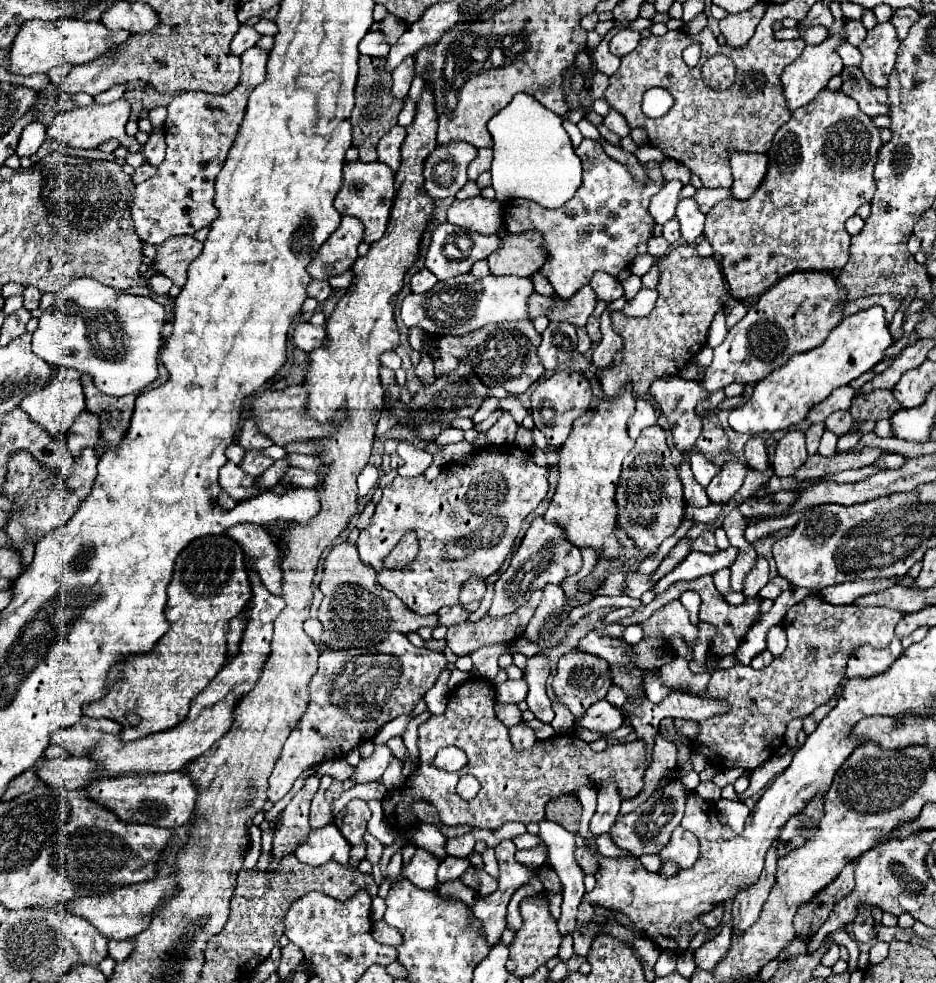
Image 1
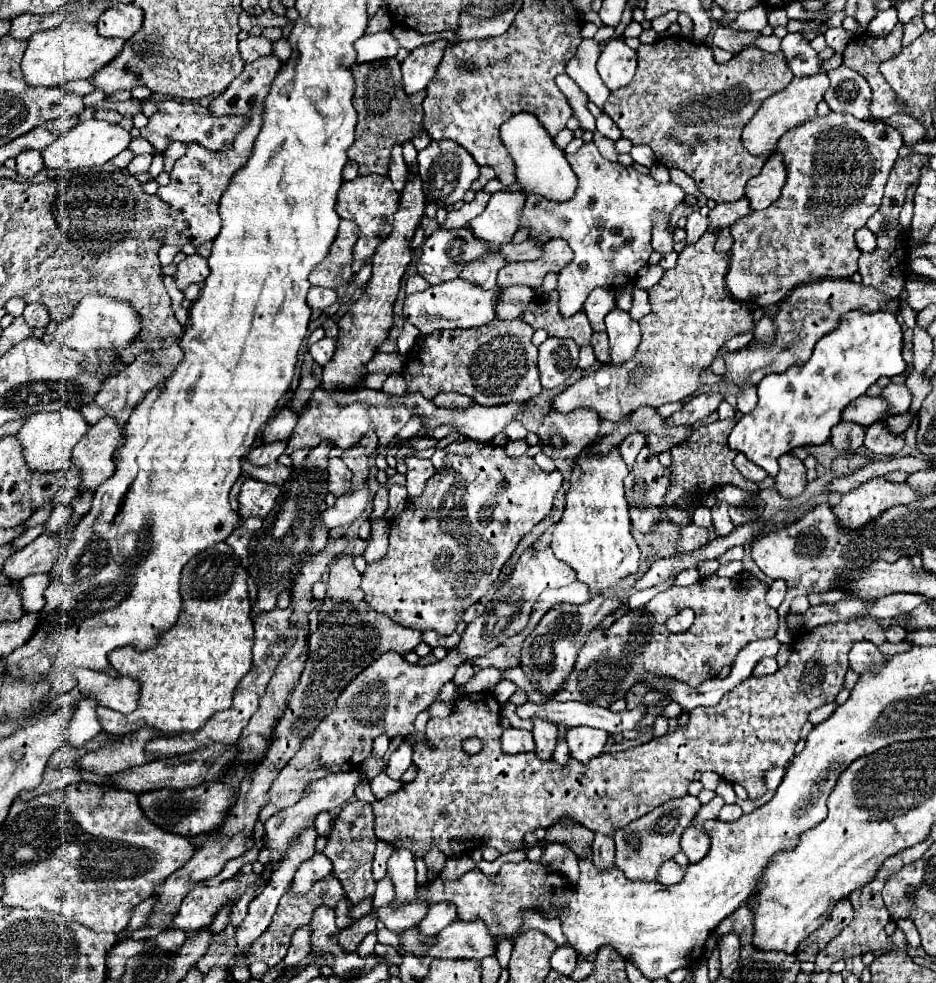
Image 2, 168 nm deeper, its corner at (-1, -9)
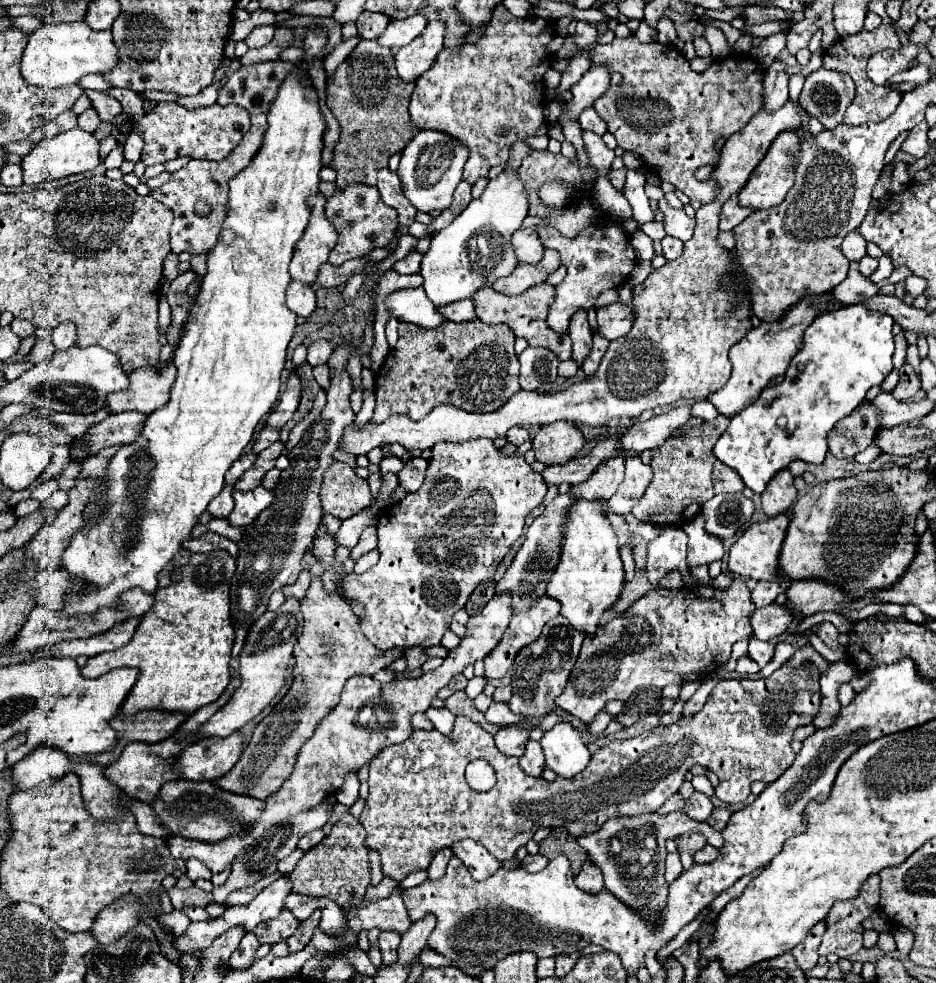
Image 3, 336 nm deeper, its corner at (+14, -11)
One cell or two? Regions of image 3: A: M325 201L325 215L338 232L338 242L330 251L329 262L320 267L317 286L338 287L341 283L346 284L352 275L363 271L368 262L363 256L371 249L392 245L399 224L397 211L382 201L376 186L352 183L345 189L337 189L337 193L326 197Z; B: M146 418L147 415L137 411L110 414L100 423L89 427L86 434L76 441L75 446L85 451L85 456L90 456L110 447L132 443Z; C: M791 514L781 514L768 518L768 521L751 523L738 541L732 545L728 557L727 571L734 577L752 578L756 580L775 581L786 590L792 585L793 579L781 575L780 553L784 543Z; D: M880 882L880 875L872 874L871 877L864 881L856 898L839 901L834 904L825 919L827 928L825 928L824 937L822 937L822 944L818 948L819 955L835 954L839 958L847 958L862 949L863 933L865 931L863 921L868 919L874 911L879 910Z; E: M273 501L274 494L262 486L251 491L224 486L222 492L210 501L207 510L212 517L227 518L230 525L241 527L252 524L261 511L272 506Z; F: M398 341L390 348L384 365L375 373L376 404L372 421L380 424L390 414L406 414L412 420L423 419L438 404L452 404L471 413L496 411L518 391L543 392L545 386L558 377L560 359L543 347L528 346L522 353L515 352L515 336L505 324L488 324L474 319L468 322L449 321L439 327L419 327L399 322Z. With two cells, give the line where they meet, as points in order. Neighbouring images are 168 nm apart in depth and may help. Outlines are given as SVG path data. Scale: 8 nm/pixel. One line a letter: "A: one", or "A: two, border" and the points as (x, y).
A: two, border (362, 258), (351, 258), (338, 265), (329, 263)
B: one
C: one
D: one
E: two, border (233, 487), (231, 497), (234, 506), (227, 518)
F: two, border (517, 354), (519, 362), (518, 384), (521, 389)

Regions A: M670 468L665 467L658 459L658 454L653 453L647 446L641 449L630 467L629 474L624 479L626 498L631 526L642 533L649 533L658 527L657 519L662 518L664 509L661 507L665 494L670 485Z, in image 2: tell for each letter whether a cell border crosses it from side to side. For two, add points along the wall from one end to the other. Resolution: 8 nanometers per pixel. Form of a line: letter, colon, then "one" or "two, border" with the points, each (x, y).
A: one

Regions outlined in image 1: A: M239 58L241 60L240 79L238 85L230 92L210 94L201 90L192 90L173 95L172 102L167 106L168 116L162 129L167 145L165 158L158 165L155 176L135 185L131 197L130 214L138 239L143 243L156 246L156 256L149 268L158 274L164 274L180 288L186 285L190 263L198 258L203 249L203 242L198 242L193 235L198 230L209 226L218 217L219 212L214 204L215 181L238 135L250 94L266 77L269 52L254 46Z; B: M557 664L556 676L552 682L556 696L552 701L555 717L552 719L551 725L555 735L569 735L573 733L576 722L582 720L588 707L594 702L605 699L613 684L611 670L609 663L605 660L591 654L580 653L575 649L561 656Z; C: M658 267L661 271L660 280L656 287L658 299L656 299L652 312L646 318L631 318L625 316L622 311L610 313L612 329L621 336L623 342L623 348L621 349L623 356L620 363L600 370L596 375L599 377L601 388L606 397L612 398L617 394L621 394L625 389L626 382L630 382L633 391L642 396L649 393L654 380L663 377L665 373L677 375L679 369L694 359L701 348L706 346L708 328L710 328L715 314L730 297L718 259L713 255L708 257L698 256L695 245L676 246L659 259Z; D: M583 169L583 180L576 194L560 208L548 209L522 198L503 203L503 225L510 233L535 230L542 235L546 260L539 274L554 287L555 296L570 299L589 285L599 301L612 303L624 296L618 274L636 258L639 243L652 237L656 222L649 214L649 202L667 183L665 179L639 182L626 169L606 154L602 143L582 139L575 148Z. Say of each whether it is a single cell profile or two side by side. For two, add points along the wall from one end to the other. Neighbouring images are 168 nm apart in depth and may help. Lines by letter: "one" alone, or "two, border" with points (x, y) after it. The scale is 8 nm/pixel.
A: two, border (192, 235), (171, 235), (156, 246)
B: two, border (555, 699), (569, 710), (576, 721)
C: one
D: two, border (616, 276), (607, 271), (598, 270), (592, 275), (589, 284)

